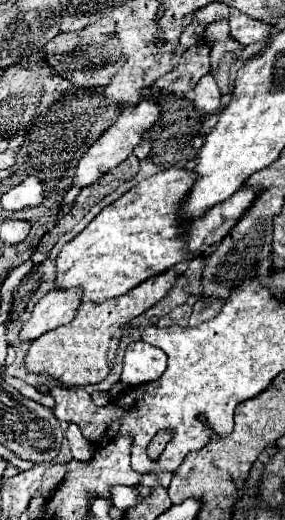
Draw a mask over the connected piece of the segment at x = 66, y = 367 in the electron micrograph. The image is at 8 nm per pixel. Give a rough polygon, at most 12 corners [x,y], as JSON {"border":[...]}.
{"border":[[160,273],[30,343],[26,371],[66,389],[102,381],[124,325],[160,301]]}

